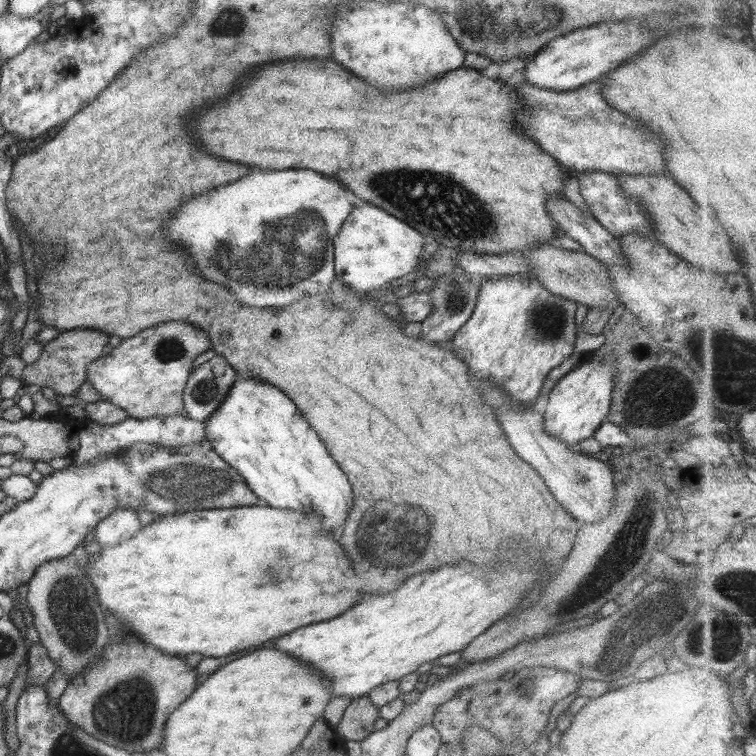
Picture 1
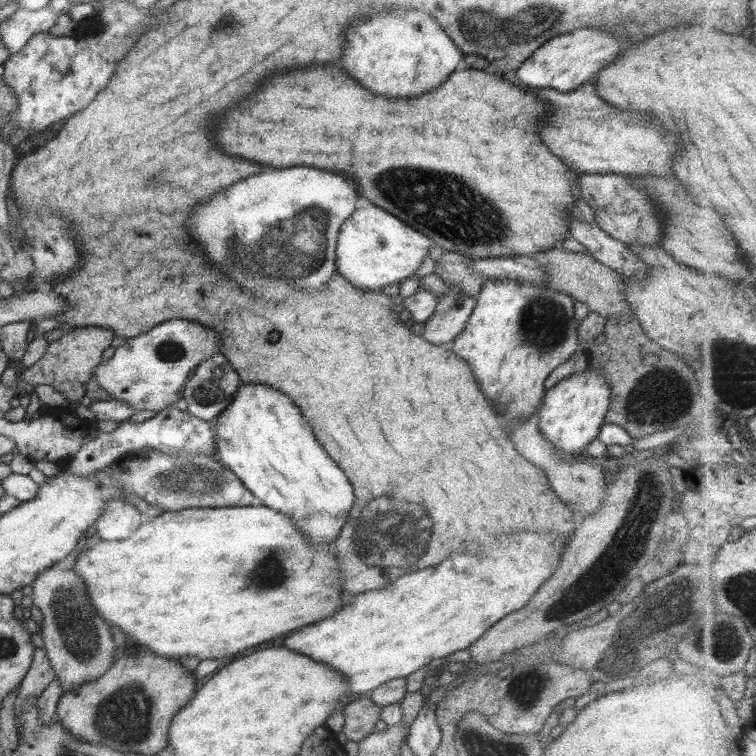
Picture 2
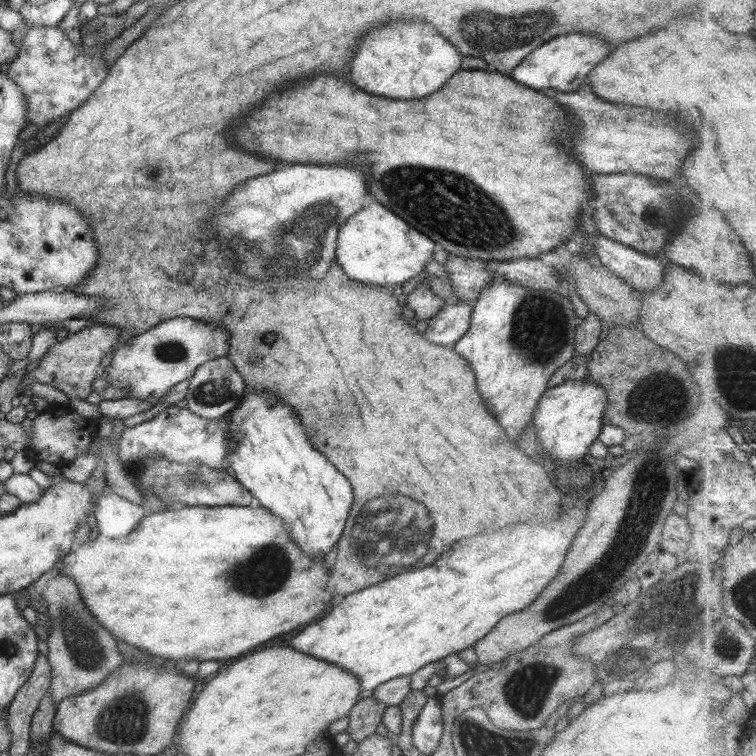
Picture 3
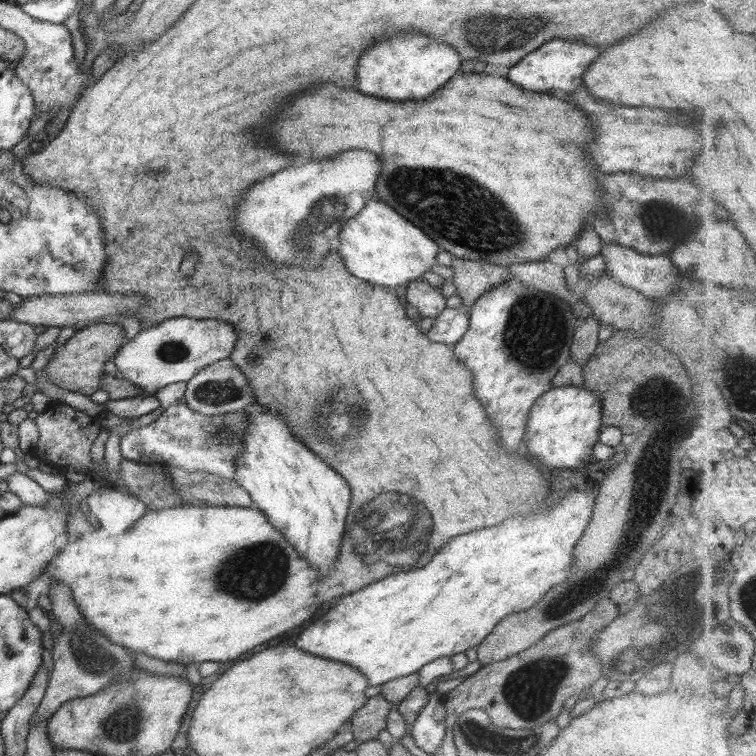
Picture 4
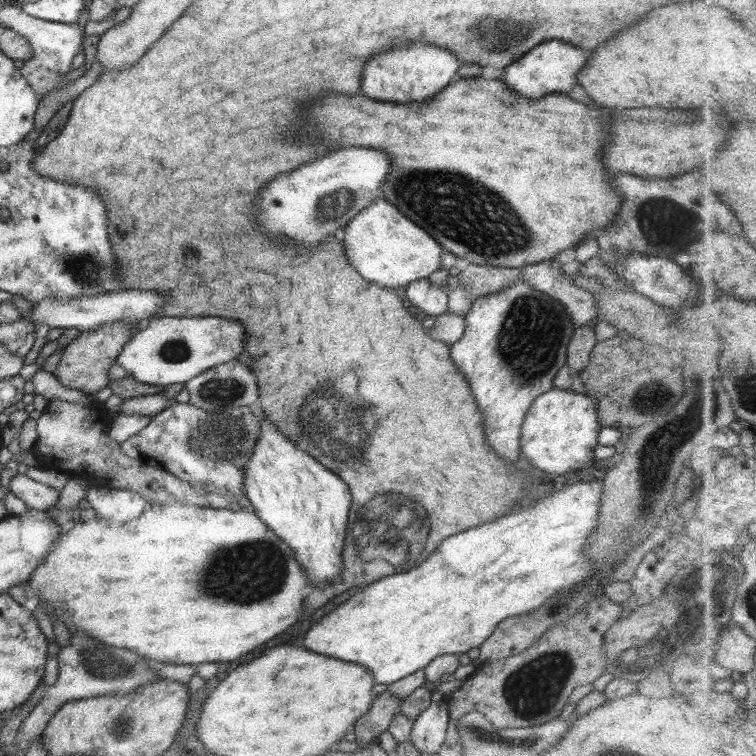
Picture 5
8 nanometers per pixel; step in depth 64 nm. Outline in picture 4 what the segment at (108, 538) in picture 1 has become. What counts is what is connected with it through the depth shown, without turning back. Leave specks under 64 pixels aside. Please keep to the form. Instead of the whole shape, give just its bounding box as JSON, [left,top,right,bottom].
[85,485,148,535]

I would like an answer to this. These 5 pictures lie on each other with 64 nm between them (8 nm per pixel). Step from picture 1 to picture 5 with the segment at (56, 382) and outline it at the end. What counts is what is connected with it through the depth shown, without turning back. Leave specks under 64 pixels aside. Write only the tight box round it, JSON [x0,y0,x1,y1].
[52,322,132,395]

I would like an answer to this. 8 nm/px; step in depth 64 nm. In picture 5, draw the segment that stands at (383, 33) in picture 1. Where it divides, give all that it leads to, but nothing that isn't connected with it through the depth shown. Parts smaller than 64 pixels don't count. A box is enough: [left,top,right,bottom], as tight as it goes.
[362,44,461,102]

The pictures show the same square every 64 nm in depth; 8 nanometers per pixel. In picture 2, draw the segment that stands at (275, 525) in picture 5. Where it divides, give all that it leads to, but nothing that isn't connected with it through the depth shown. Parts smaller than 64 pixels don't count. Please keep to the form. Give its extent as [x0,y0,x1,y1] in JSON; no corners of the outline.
[214,384,354,548]

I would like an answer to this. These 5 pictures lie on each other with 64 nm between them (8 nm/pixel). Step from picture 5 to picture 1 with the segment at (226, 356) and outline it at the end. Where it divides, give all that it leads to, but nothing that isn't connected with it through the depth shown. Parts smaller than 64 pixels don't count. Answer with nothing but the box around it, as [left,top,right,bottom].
[86,321,210,419]

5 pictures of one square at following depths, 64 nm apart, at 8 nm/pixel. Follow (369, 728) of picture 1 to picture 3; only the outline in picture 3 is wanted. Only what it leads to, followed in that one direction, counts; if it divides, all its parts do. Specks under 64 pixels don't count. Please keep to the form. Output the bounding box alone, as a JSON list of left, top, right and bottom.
[346,696,387,742]

